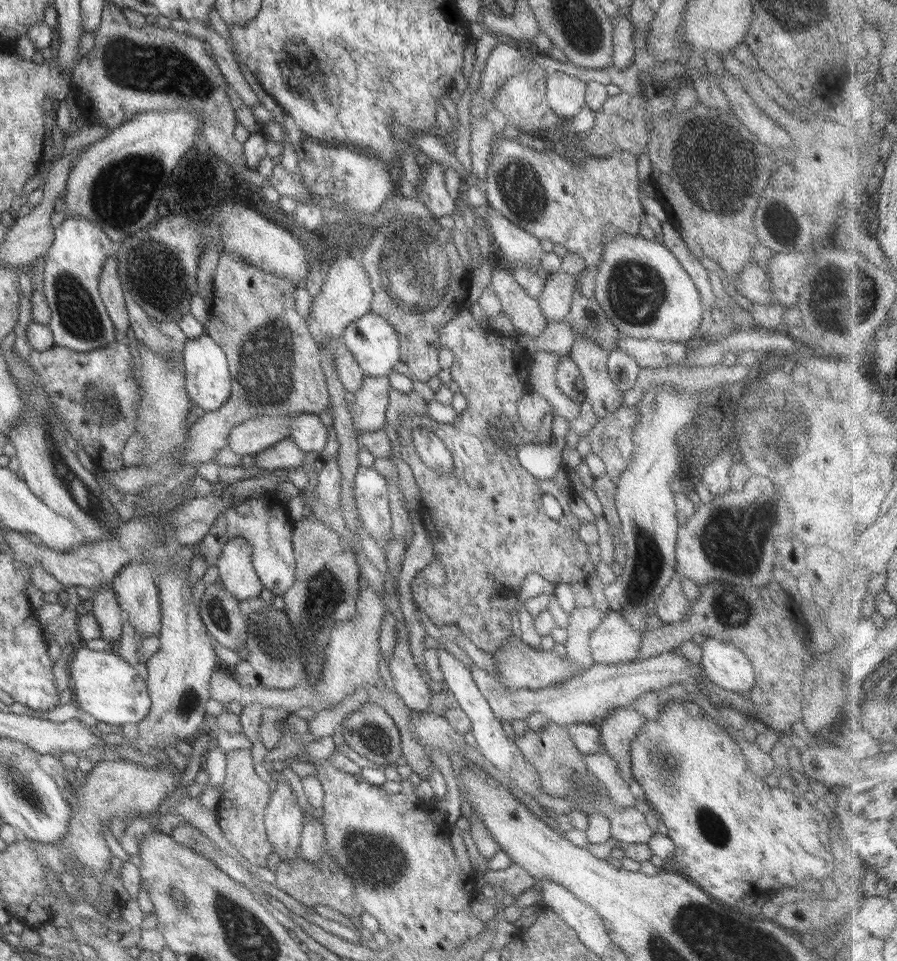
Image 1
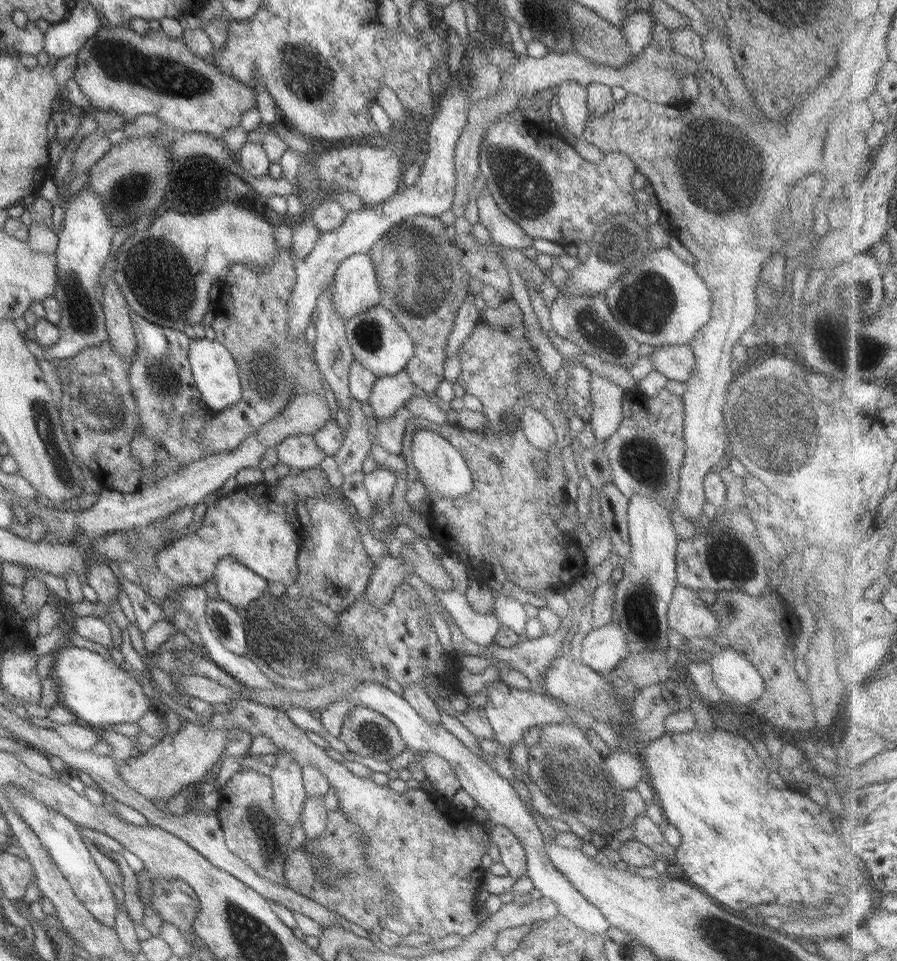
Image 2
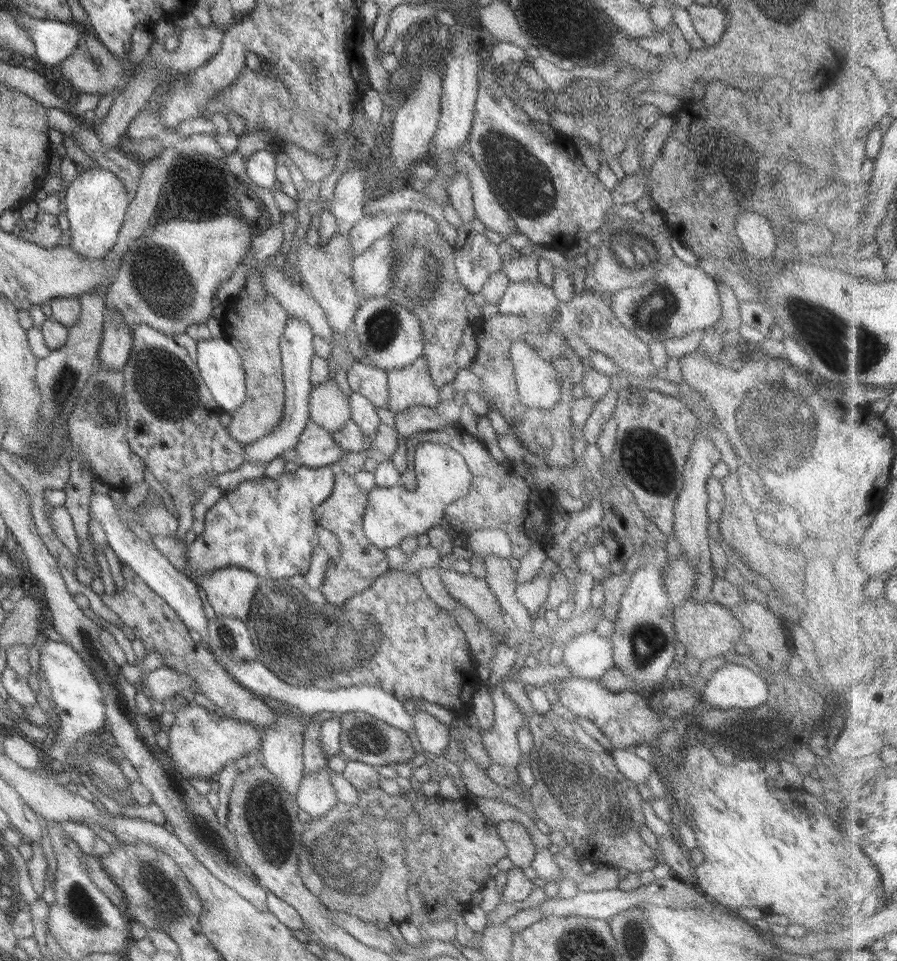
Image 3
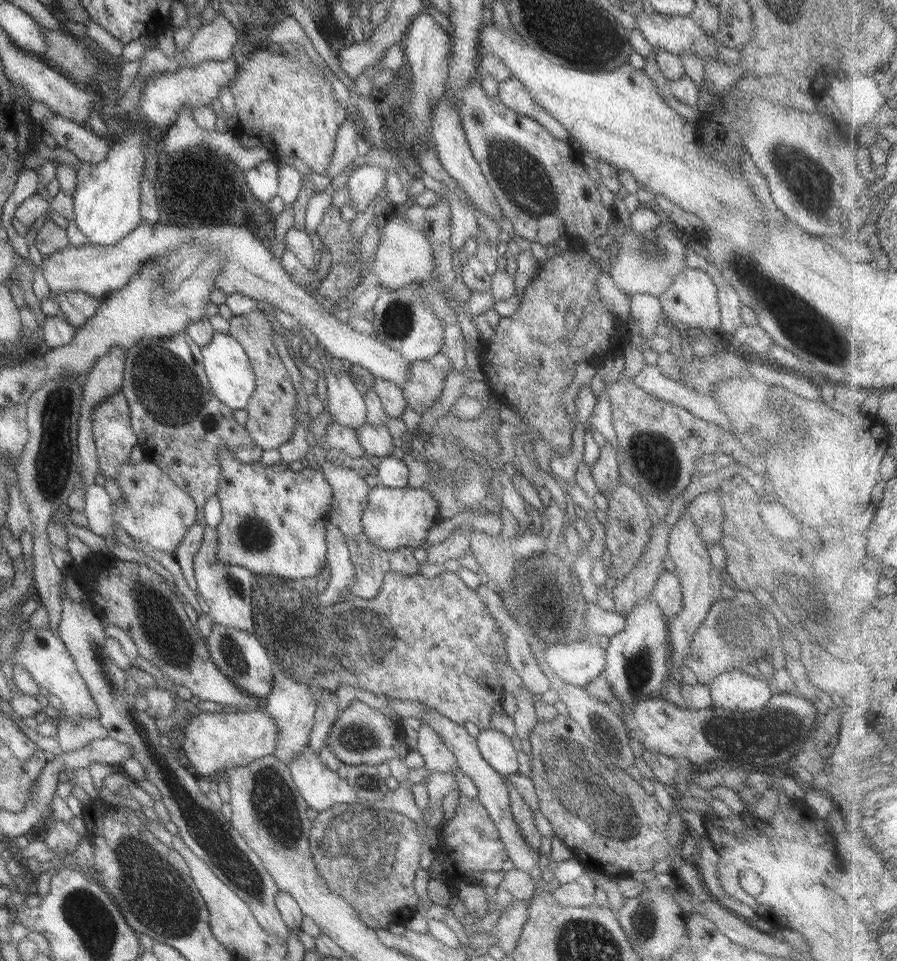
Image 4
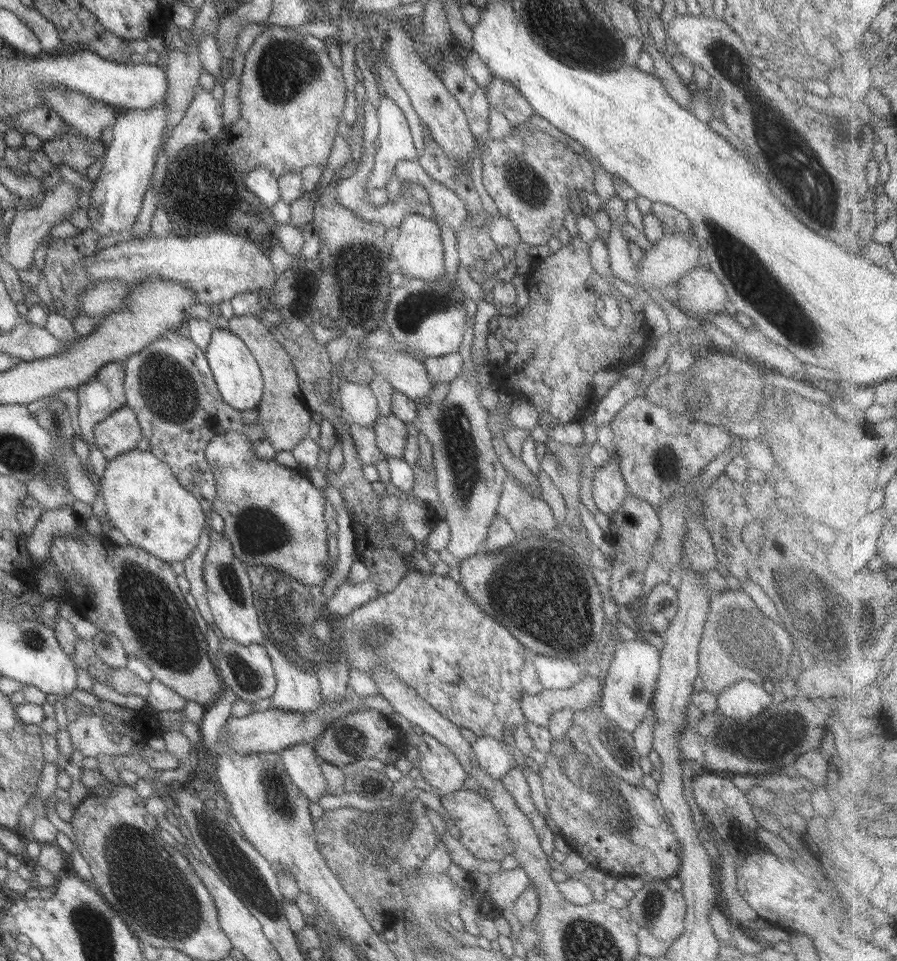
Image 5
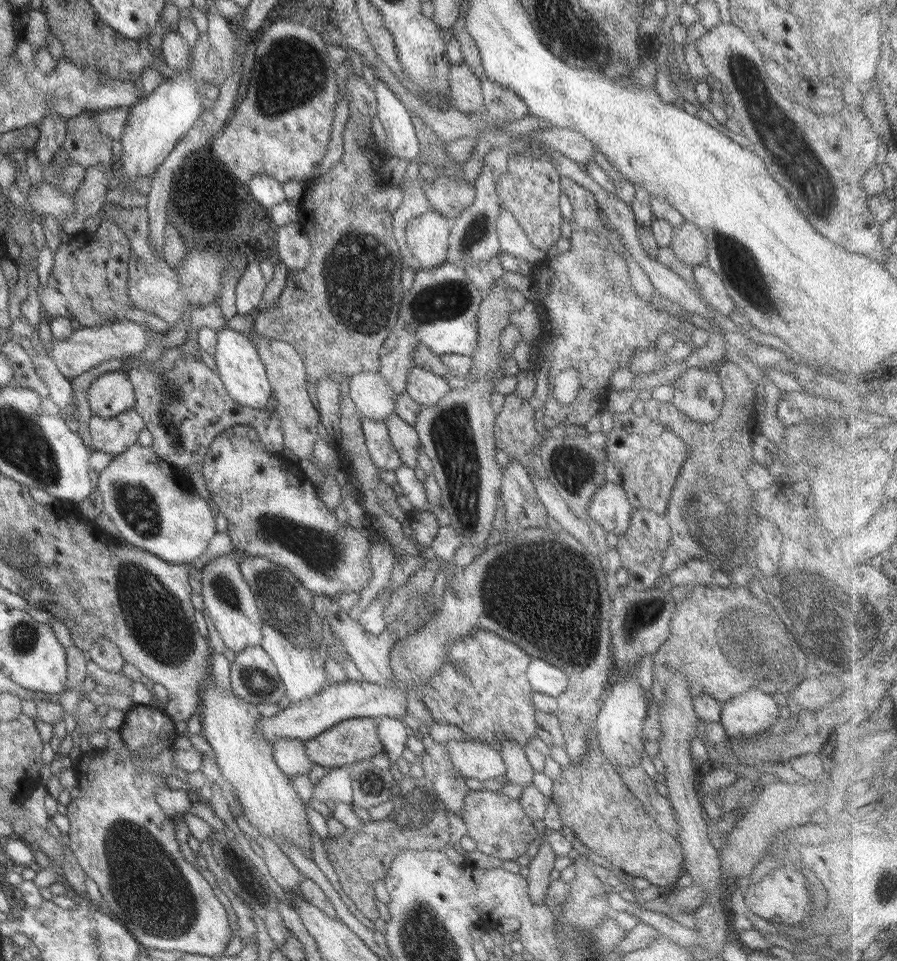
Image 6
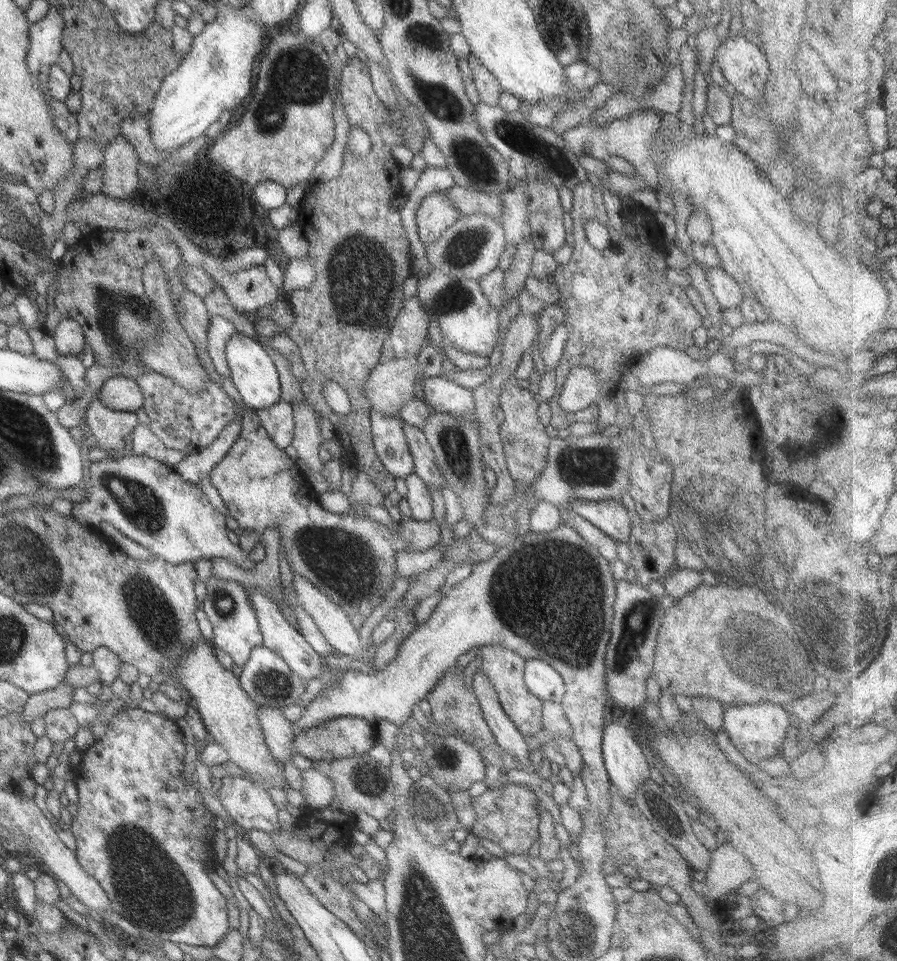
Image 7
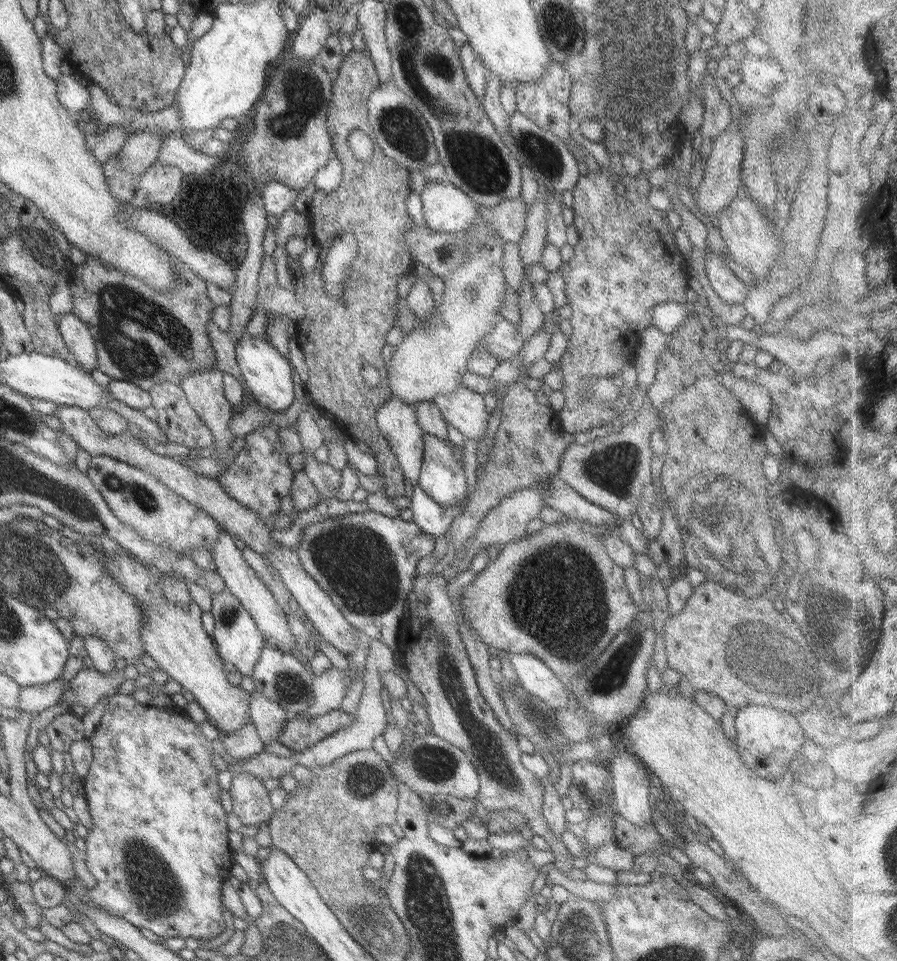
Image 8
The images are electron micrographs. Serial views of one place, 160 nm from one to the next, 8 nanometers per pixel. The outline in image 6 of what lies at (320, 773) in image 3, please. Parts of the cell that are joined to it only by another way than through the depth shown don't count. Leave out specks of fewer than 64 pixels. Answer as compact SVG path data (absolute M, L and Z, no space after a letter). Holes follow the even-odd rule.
M277 738L272 742L272 756L277 769L287 778L306 775L313 766L305 757L302 742L291 738Z

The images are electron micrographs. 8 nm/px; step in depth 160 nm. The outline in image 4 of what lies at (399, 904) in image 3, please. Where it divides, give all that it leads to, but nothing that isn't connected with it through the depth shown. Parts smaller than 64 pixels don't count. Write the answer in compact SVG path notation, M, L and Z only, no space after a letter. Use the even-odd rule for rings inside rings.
M356 802L340 803L318 812L307 834L309 850L319 878L331 894L356 910L360 921L372 929L387 929L387 924L404 925L416 912L418 896L413 888L413 876L419 870L422 840L412 821L405 816L377 806L367 808Z

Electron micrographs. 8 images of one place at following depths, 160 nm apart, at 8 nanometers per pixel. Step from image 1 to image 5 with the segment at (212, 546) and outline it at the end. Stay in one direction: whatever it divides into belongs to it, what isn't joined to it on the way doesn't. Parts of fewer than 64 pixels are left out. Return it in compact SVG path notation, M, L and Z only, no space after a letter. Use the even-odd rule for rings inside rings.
M235 431L211 437L205 445L204 457L214 478L211 509L223 520L222 535L231 544L233 558L245 566L270 566L306 587L321 587L330 574L326 565L328 532L322 517L324 497L321 491L311 485L303 470L284 467L274 460L257 458L249 439Z

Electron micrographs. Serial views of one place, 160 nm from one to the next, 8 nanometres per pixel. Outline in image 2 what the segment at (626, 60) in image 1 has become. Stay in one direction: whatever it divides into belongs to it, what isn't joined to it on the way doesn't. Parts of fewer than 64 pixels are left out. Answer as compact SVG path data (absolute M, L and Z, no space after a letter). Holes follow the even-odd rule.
M636 11L624 18L619 26L622 37L633 57L637 56L652 40L653 26L656 20L647 12Z

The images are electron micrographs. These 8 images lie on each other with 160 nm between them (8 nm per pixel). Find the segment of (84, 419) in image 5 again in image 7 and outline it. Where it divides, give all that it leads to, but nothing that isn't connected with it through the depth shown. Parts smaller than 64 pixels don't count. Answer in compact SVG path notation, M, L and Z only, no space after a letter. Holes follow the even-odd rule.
M119 375L106 378L99 389L99 402L117 412L134 412L143 403L142 394L134 379Z

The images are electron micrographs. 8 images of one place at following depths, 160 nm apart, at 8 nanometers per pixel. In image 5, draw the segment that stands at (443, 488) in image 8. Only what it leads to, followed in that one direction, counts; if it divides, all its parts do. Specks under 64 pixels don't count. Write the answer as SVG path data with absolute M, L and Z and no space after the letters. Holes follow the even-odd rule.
M378 416L371 426L375 435L376 447L388 458L401 459L405 438L408 435L405 425L395 416Z

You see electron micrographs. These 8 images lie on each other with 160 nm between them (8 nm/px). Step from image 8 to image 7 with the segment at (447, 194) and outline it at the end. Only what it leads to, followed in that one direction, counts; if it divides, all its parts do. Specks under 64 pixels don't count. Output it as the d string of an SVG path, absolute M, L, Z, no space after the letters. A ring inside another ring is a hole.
M432 192L421 199L416 215L416 231L419 240L426 247L442 230L451 226L461 216L443 192Z

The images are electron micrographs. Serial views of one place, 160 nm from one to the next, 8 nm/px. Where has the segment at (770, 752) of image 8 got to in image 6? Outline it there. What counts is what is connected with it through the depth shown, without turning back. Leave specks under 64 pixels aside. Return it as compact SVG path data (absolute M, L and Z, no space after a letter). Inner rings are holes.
M750 688L720 705L718 721L731 740L741 741L767 730L778 716L779 706L773 698Z

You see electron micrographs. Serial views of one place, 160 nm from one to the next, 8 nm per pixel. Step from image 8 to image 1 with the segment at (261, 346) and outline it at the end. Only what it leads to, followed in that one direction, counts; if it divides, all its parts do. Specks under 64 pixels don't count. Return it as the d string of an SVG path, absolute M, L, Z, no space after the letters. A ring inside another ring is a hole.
M205 334L198 338L187 339L181 351L184 389L189 402L201 408L204 412L220 408L231 393L231 385L226 356L221 348L212 342Z

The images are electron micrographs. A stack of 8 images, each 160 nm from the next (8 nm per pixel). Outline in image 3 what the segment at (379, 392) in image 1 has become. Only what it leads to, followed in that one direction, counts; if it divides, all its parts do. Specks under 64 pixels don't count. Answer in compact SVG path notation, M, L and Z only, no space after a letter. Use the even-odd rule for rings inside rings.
M417 357L411 364L386 372L387 405L391 413L399 413L413 406L435 408L439 400L433 386L425 357Z

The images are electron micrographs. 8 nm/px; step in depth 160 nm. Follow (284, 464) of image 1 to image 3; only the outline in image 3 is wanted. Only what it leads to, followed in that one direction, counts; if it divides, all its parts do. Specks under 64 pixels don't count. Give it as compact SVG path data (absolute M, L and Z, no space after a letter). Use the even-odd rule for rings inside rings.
M313 422L305 425L294 449L297 452L296 462L309 468L331 466L347 454L336 445L332 433L323 430Z

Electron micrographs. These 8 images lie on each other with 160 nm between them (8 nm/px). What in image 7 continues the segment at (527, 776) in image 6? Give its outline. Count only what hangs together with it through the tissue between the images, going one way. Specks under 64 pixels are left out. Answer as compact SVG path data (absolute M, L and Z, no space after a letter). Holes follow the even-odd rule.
M475 670L470 687L477 699L482 717L502 754L515 759L517 762L515 770L521 770L533 776L538 775L537 770L534 770L536 766L529 763L528 759L532 754L527 751L524 736L501 708L496 692L483 671Z

